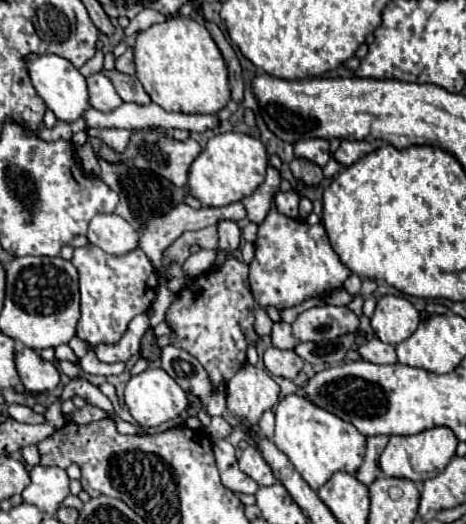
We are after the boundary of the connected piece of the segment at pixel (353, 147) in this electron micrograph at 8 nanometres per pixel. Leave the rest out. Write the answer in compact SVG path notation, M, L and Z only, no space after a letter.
M341 141L339 149L333 153L333 157L339 165L349 167L357 159L361 159L363 155L371 153L375 147L377 147L377 143L373 143L373 147L371 147L369 141Z

